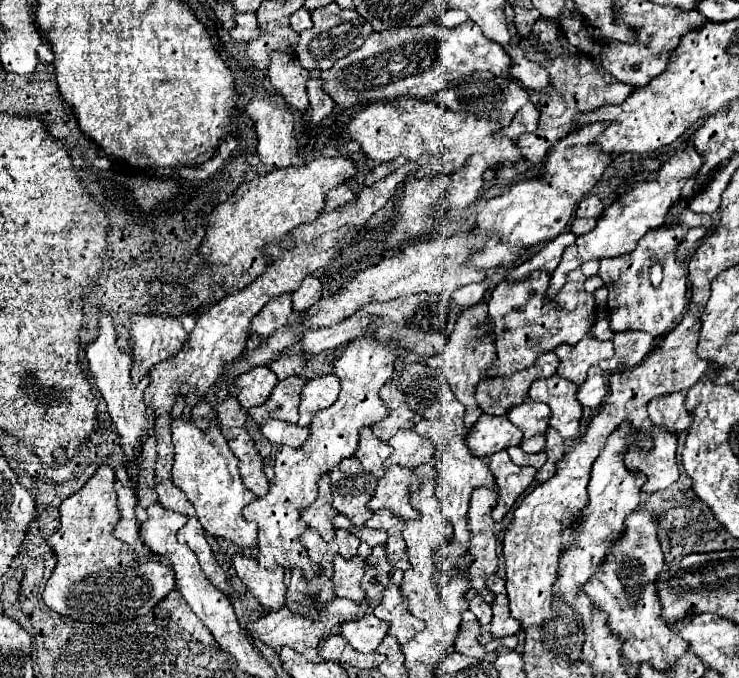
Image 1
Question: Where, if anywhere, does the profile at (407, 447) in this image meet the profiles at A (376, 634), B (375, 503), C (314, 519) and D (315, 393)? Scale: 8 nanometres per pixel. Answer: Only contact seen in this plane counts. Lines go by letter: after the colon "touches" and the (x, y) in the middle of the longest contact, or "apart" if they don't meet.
A: apart
B: touches (400, 465)
C: apart
D: apart

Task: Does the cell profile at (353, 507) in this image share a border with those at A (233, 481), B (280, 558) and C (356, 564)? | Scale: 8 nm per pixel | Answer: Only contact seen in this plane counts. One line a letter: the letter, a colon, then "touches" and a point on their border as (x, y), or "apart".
A: apart
B: touches (341, 461)
C: apart

